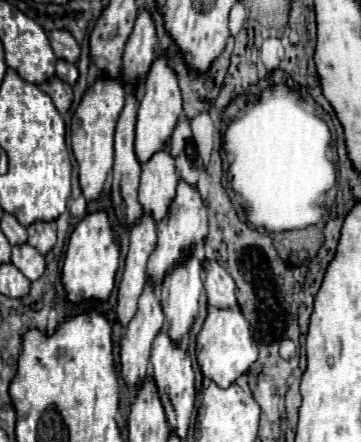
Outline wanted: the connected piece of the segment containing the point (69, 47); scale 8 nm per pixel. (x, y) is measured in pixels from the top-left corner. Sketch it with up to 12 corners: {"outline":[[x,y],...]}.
{"outline":[[66,30],[50,32],[56,58],[76,64],[80,46]]}

